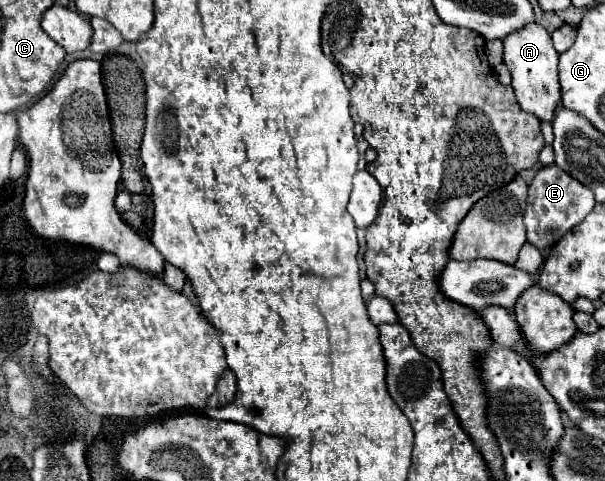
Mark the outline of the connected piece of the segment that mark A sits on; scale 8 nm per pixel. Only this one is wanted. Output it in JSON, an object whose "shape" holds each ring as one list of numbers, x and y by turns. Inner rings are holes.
{"shape":[[540,24,526,26,526,30,510,34,504,42,504,64,512,74,512,88,520,108,542,122,552,122,562,100,562,92,558,80,558,52,552,46,550,34]]}

